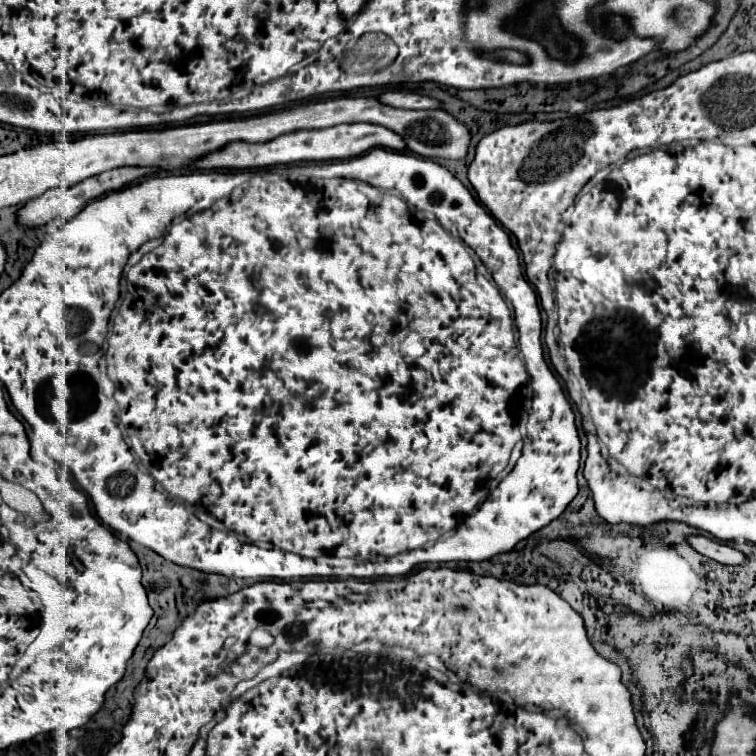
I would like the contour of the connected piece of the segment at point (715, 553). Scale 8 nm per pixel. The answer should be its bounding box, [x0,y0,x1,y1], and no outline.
[687,535,745,565]

